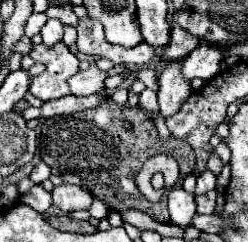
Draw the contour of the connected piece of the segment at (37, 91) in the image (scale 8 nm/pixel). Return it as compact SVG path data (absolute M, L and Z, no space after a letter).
M62 42L54 44L52 48L38 44L32 48L30 56L46 66L46 70L32 80L32 94L44 102L68 96L68 78L80 70L80 60Z

